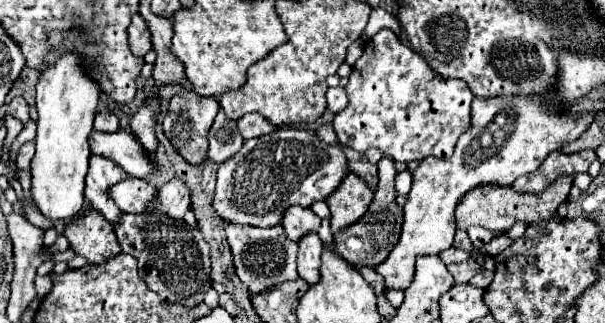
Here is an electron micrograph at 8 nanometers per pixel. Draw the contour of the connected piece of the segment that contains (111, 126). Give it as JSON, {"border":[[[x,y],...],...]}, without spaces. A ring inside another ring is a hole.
{"border":[[[109,111],[97,113],[97,117],[95,117],[95,131],[103,131],[103,133],[115,133],[115,131],[119,131],[119,119],[117,119],[117,115],[113,115]]]}

